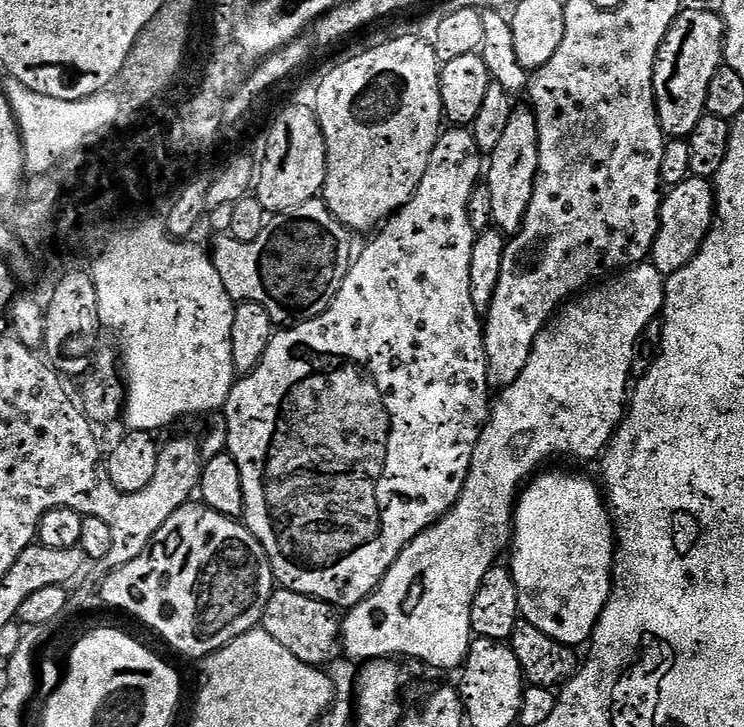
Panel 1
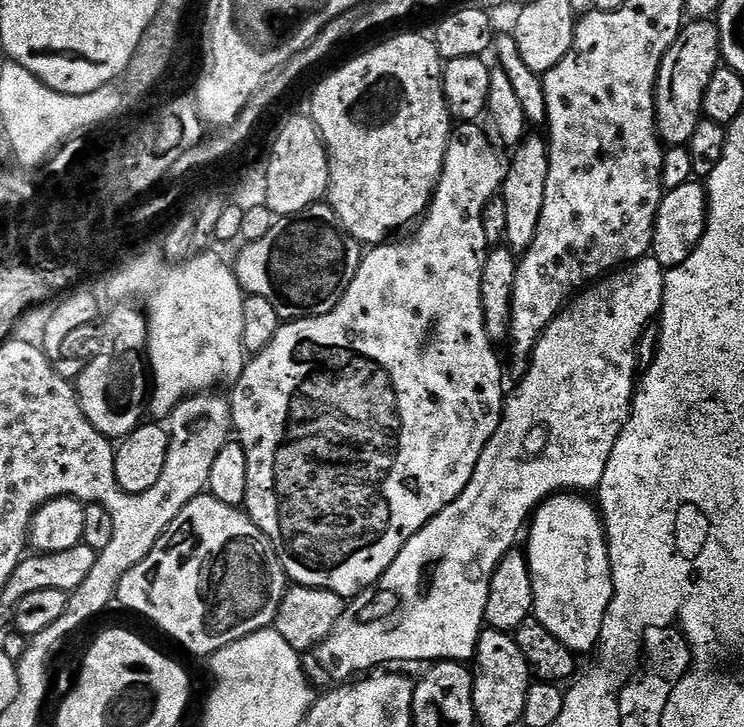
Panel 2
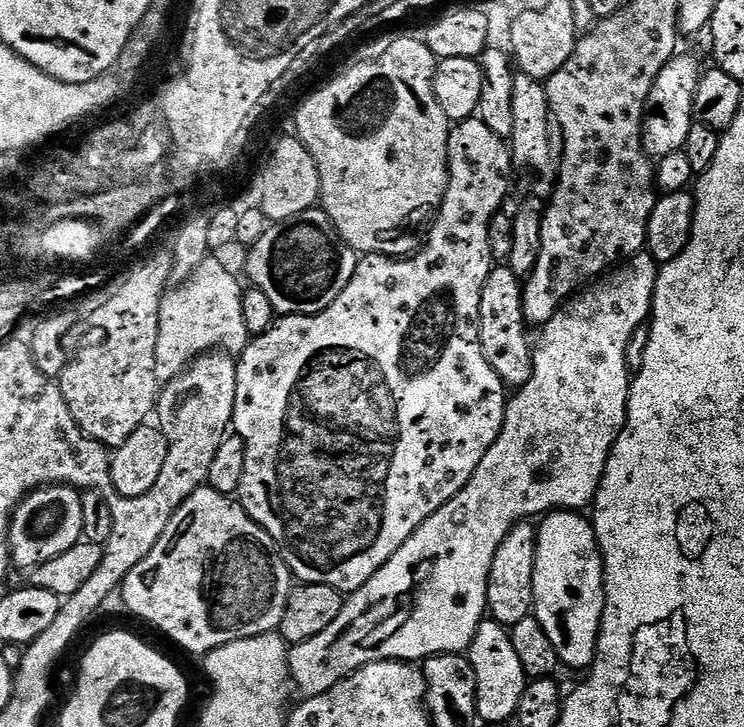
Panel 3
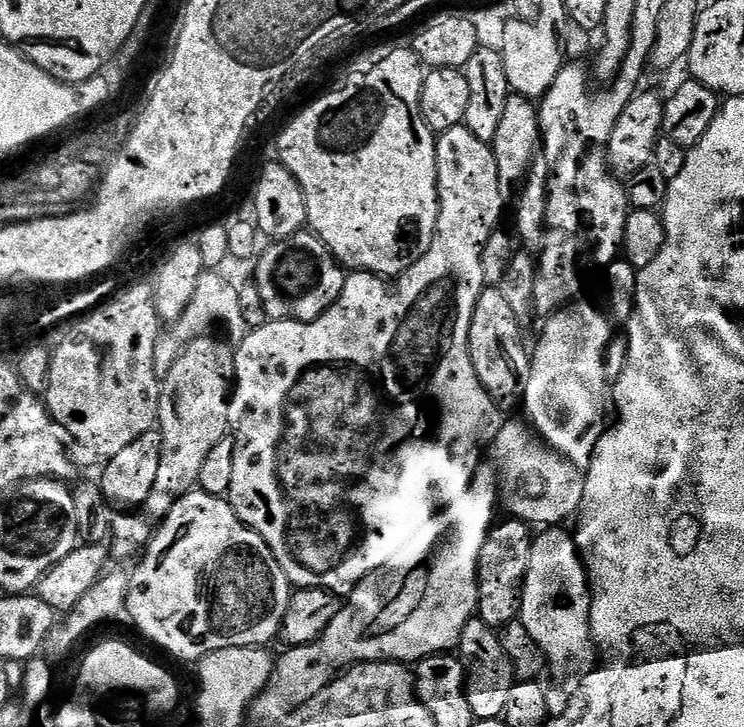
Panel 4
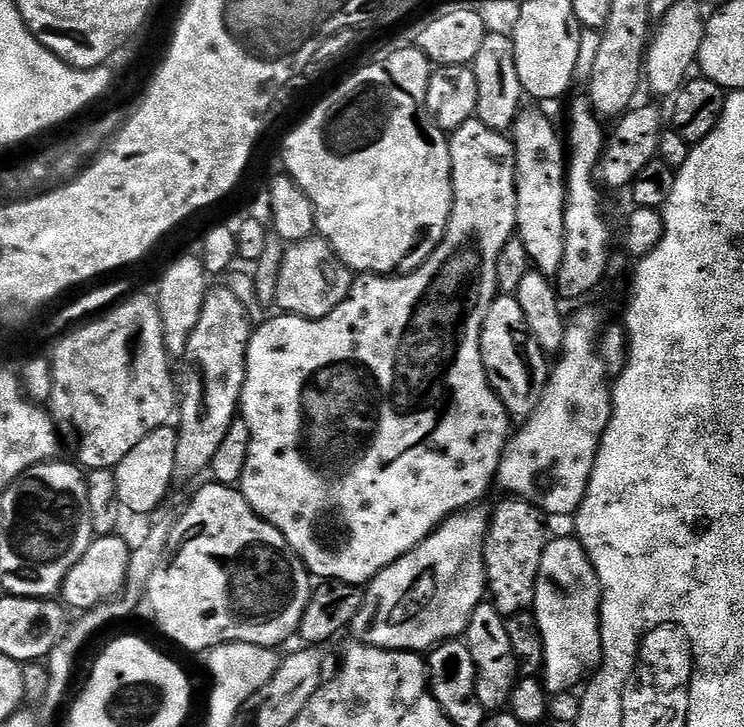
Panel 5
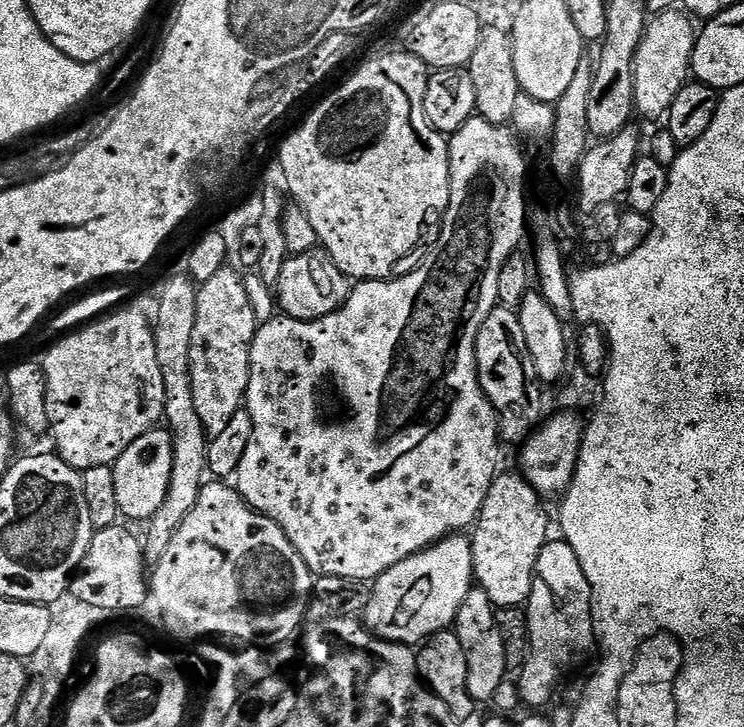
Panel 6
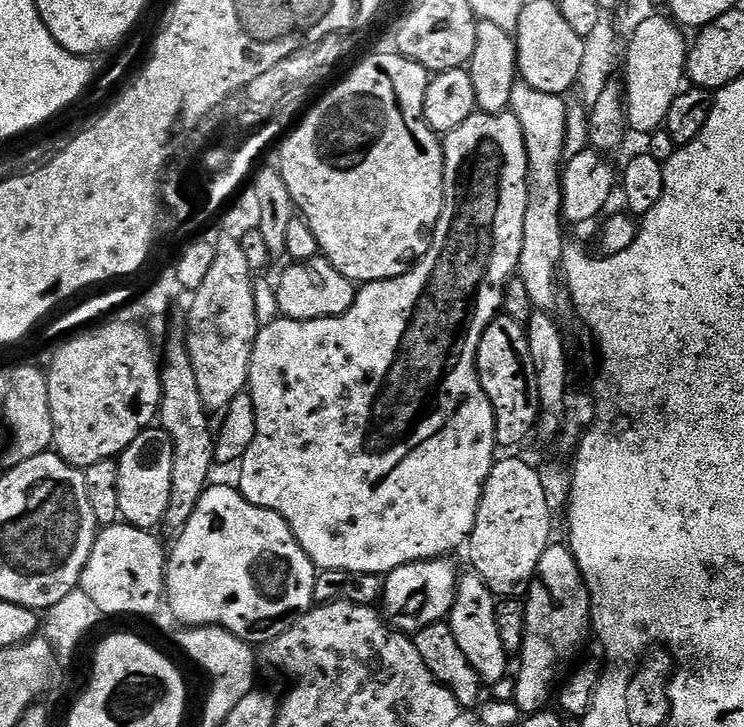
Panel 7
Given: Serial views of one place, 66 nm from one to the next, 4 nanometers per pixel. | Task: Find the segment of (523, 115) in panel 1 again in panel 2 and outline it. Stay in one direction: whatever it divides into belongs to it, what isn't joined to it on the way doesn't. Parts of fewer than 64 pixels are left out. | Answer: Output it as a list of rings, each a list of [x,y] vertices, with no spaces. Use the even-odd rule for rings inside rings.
[[[525,135],[516,152],[506,164],[502,197],[506,204],[506,232],[504,240],[513,253],[522,254],[534,242],[534,234],[538,230],[538,218],[542,214],[542,202],[546,194],[546,178],[548,177],[548,146],[543,135]]]

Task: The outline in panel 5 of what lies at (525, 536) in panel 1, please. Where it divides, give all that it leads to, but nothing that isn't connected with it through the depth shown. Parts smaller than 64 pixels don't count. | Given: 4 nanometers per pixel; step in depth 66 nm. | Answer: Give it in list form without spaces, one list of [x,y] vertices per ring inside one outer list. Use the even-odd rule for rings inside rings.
[[[568,536],[549,539],[545,543],[536,574],[536,596],[530,609],[544,647],[542,685],[548,694],[570,691],[602,659],[600,584],[596,581],[596,571],[592,569],[584,547],[579,540]]]

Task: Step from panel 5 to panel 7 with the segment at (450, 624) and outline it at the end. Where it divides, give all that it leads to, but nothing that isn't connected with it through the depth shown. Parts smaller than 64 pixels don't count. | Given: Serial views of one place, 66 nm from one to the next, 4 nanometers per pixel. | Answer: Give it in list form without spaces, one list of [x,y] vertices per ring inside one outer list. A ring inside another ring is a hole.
[[[448,558],[419,560],[395,568],[384,576],[382,608],[388,623],[396,631],[415,634],[426,626],[441,623],[451,613],[452,603],[456,597],[458,571],[456,572],[455,566],[450,561]]]

